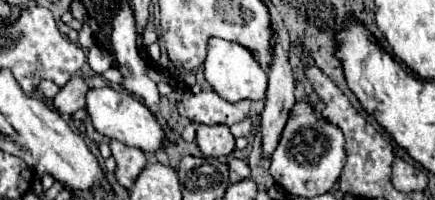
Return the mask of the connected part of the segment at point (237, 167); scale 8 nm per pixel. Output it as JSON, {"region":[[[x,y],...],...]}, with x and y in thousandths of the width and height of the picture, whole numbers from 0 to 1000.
{"region":[[[529,795],[524,825],[529,825],[529,915],[547,915],[547,905],[575,885],[575,835],[570,835],[566,805]]]}

